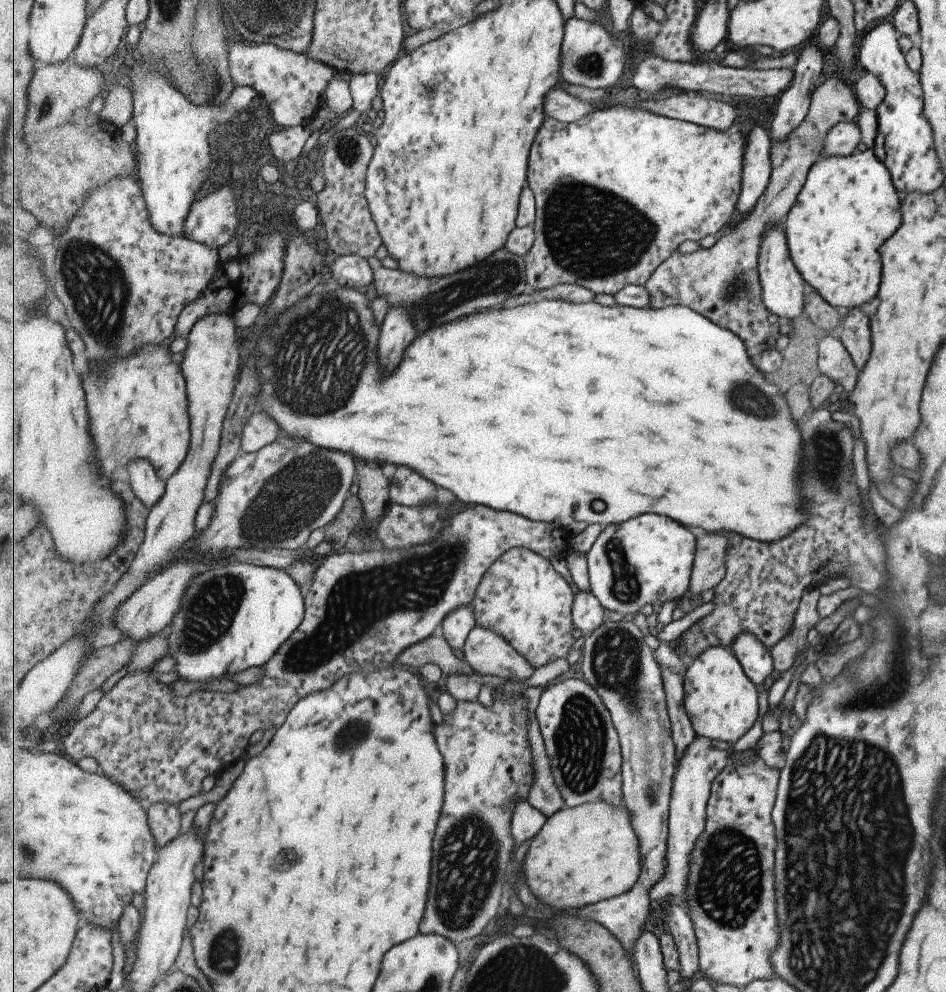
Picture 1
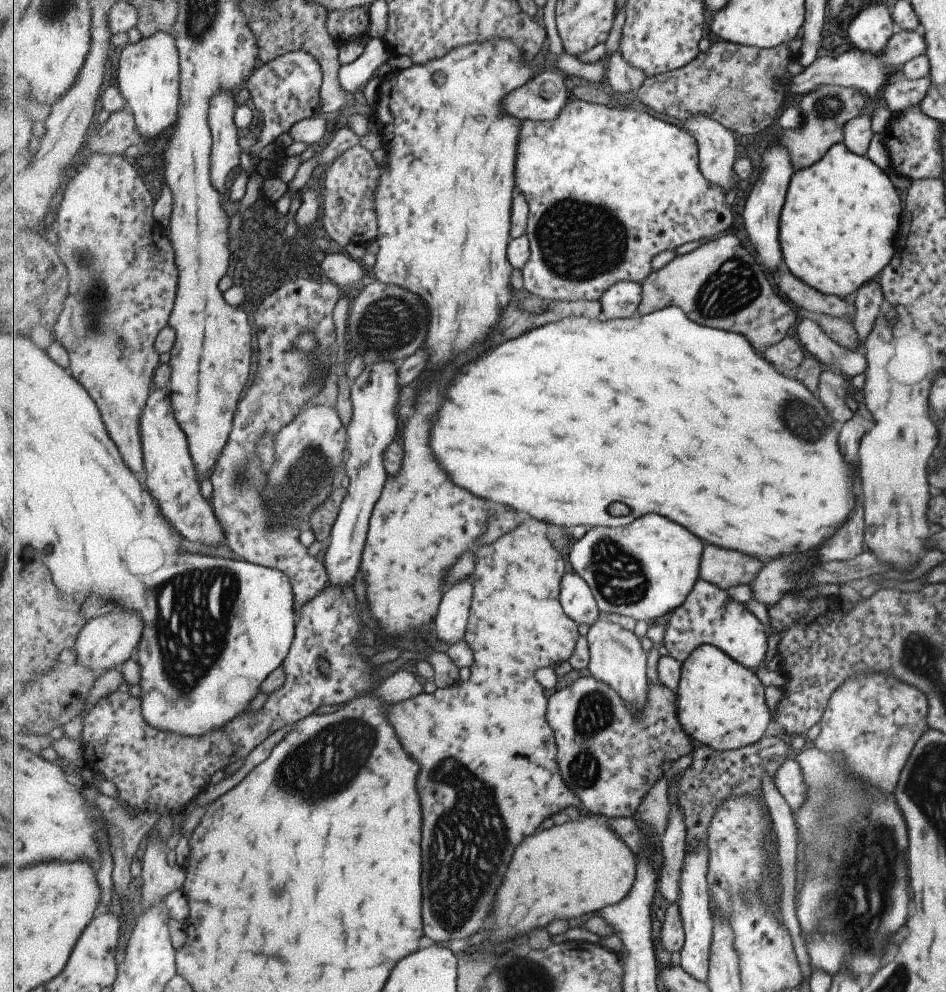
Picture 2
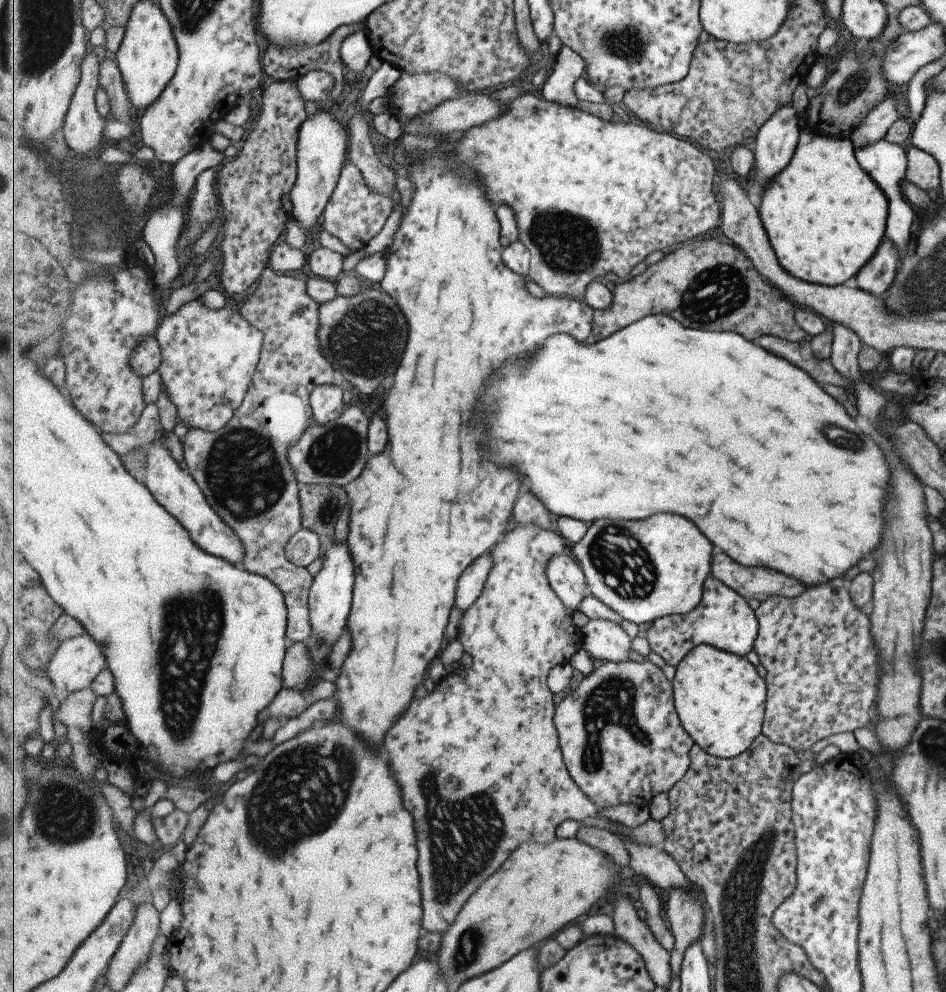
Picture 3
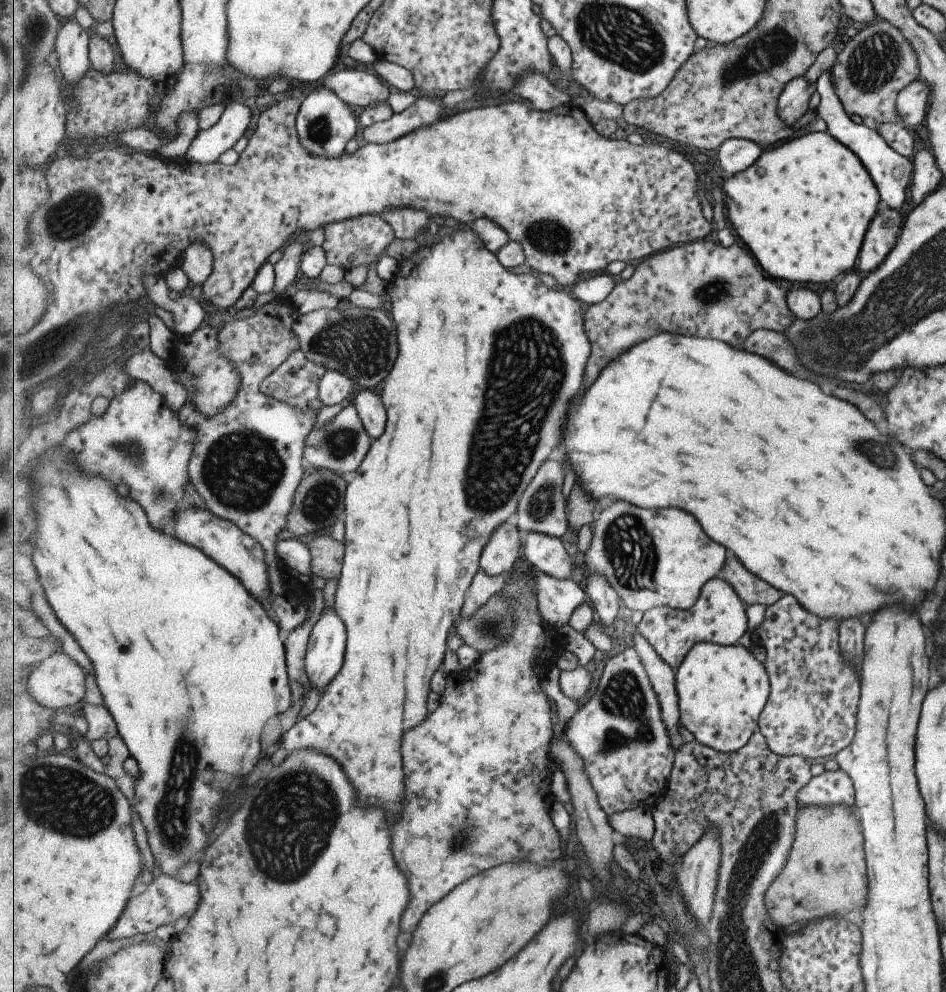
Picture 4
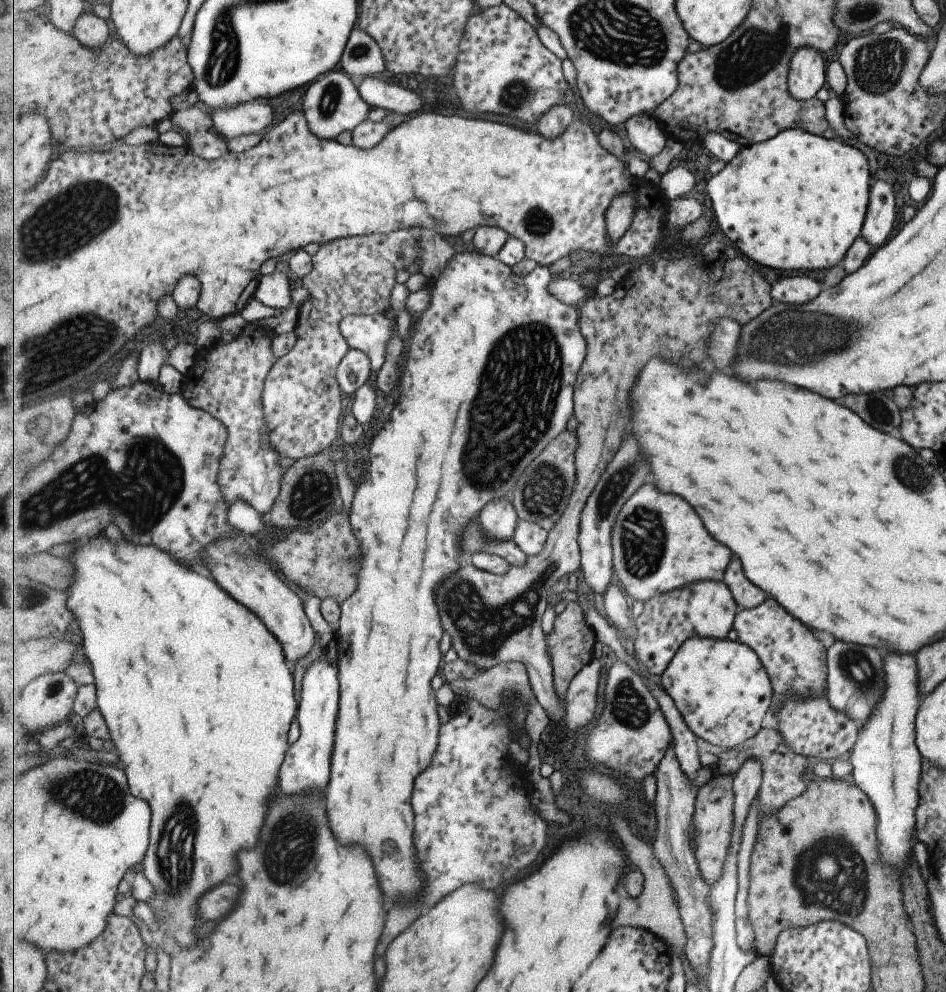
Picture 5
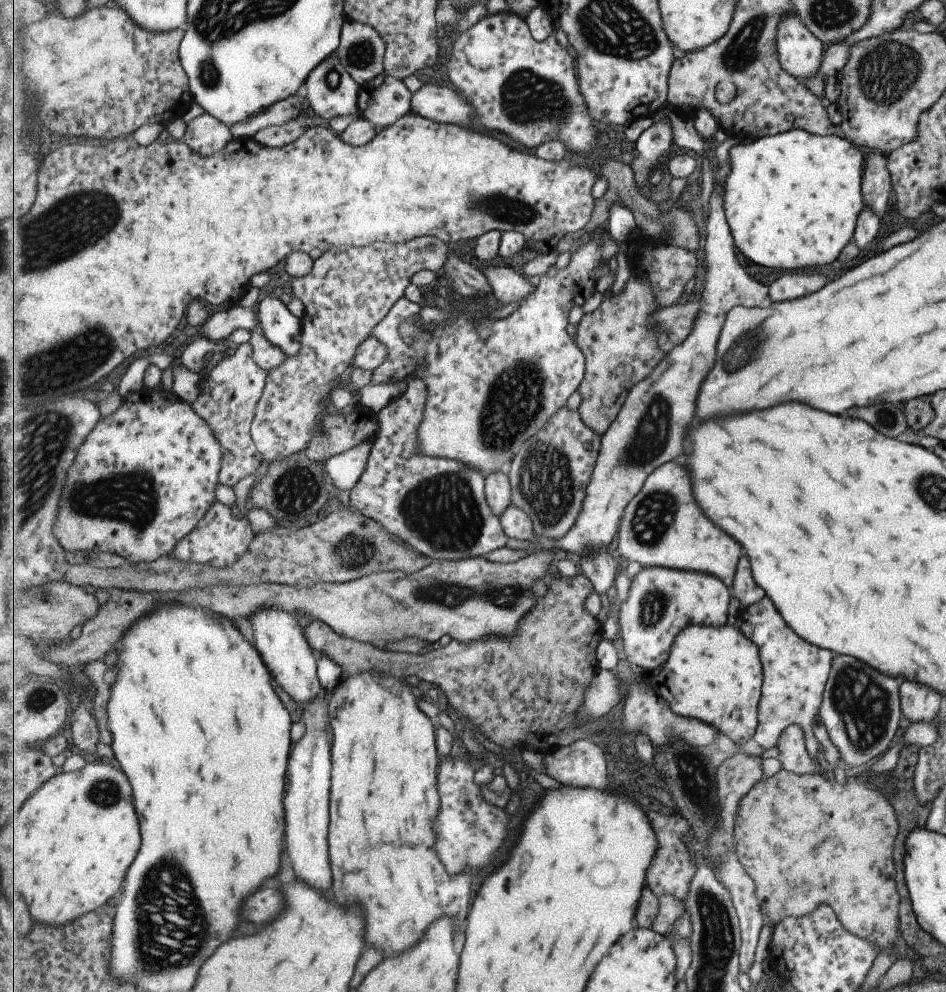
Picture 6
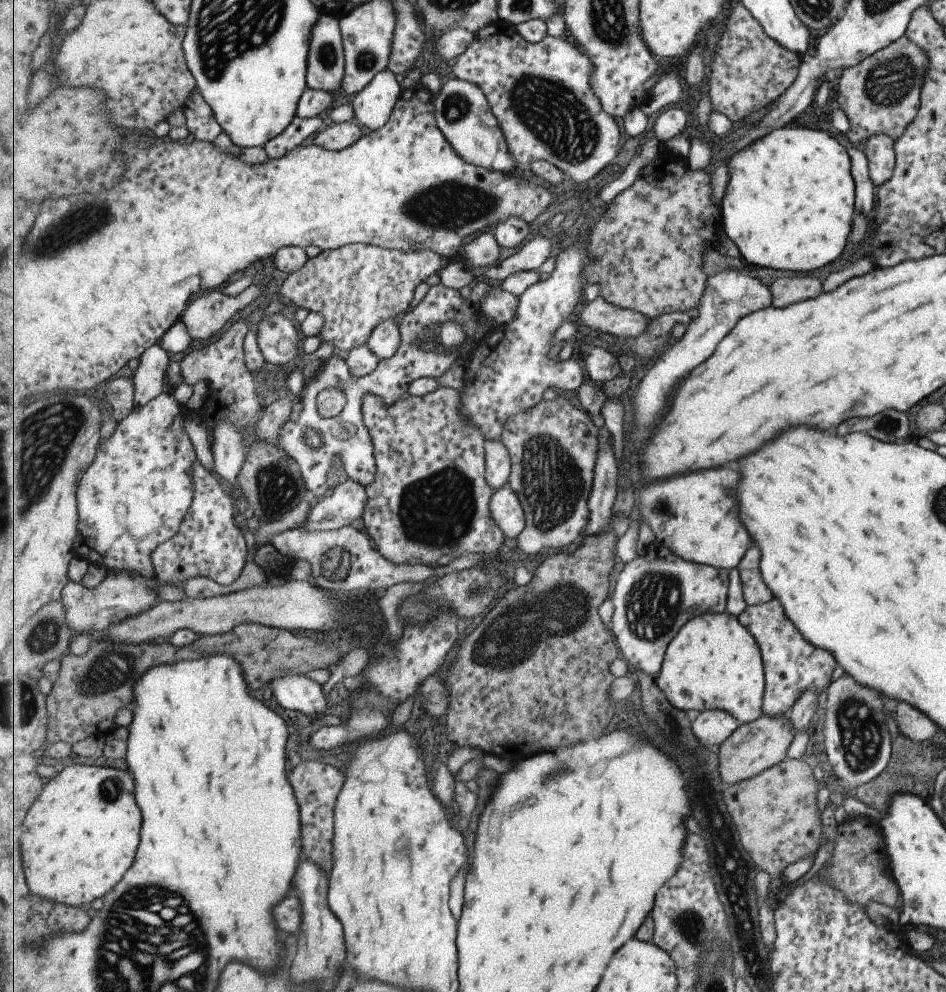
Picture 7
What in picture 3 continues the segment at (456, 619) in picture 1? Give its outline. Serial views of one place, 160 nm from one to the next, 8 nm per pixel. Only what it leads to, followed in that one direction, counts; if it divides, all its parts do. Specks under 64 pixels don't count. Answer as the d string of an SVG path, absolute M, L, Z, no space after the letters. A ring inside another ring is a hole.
M487 551L481 555L463 574L463 580L459 582L459 598L457 606L466 610L481 596L491 571L495 566L494 554Z

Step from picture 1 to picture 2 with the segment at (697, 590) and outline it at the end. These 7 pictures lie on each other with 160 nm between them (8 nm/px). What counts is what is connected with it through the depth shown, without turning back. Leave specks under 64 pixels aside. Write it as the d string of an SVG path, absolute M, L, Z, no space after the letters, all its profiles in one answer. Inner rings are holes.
M707 546L702 556L700 578L729 590L739 584L755 583L765 565L759 558L753 560L739 552Z

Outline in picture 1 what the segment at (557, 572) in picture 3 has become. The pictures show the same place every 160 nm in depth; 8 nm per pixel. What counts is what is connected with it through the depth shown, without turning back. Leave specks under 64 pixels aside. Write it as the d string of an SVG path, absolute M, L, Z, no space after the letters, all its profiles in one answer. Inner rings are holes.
M579 591L575 596L574 624L579 631L593 634L605 624L609 616L593 594Z

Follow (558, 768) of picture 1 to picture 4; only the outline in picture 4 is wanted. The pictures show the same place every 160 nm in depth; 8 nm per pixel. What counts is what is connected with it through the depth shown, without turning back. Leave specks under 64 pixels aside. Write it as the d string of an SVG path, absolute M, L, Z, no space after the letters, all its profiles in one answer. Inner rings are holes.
M632 647L614 654L605 664L592 698L567 722L568 737L584 762L603 810L609 814L644 808L655 812L665 796L676 763L676 750L662 717L662 706L642 658Z

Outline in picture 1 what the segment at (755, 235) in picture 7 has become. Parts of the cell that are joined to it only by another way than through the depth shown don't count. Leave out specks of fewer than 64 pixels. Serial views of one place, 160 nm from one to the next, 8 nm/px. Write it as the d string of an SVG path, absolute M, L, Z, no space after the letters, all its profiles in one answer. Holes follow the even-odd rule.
M870 149L851 155L820 158L810 169L798 202L782 224L790 259L802 279L829 306L859 307L877 294L881 262L877 248L897 230L901 222L901 196L893 187L887 168L875 159Z

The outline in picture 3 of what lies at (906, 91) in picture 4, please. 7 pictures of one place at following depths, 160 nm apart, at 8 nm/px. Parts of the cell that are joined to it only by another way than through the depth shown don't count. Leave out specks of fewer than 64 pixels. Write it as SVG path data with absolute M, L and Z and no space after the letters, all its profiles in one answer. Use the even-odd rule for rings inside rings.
M893 97L878 102L868 114L859 122L850 134L853 145L872 143L882 138L883 133L898 117Z

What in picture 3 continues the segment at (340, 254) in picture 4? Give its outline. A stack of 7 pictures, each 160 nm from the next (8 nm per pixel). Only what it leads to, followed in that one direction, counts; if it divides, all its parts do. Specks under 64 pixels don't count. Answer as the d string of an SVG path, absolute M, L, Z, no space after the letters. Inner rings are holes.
M347 162L338 187L322 214L324 216L323 226L351 252L357 252L357 250L364 249L371 242L371 238L375 238L383 230L391 212L393 212L393 202L391 202L390 197L375 193L374 189L366 184L362 169L355 163Z

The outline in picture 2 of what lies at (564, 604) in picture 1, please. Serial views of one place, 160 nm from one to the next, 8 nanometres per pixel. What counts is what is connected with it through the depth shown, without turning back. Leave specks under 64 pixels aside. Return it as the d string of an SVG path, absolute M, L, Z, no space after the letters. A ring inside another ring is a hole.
M531 515L523 516L523 520L517 528L509 531L494 543L478 548L477 564L473 576L475 585L474 599L472 600L468 620L468 631L464 636L464 641L469 643L474 654L474 663L470 668L470 679L454 684L449 688L438 688L437 692L433 692L433 694L427 694L427 692L419 694L417 698L393 704L393 706L389 706L389 710L385 710L389 714L391 724L395 724L395 732L399 732L399 740L403 740L403 744L407 744L407 752L411 752L411 756L415 756L415 760L419 760L423 764L423 780L419 780L419 792L423 792L423 812L427 812L427 824L423 826L423 890L425 890L423 918L425 918L425 934L439 944L451 942L451 940L463 940L463 938L471 936L473 932L477 932L483 926L483 922L485 922L485 918L491 910L493 898L495 898L495 894L497 894L497 890L499 890L499 886L501 886L501 882L507 874L507 866L513 858L513 850L527 836L539 831L541 824L547 818L551 819L569 807L577 807L577 810L583 816L591 814L591 812L581 808L581 799L571 790L570 785L563 778L558 763L558 744L555 731L551 728L547 718L550 698L547 698L545 687L536 677L536 672L539 669L553 667L555 664L561 664L561 662L569 662L575 652L576 644L581 638L579 637L579 623L573 620L562 607L562 578L566 574L567 566L565 566L563 554L551 544L551 538L549 538L550 524L537 520ZM481 816L483 816L483 844L485 844L483 848L489 848L493 852L481 852Z

